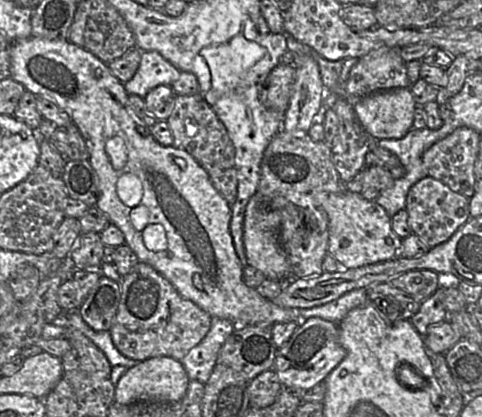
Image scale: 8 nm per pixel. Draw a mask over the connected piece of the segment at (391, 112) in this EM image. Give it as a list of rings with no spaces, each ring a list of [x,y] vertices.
[[[396,88],[361,98],[354,110],[361,125],[375,139],[402,139],[413,129],[417,107],[409,88]]]

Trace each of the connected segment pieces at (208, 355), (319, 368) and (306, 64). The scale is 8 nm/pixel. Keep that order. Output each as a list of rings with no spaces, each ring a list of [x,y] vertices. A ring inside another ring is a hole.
[[[212,317],[206,336],[181,359],[190,380],[203,384],[208,381],[217,364],[218,352],[234,330],[234,324],[223,318]]]
[[[312,317],[299,325],[290,339],[277,349],[273,371],[284,388],[303,397],[307,390],[323,382],[345,356],[346,351],[339,340],[338,324]]]
[[[293,54],[295,81],[282,129],[308,132],[322,104],[323,82],[317,62],[311,55]]]

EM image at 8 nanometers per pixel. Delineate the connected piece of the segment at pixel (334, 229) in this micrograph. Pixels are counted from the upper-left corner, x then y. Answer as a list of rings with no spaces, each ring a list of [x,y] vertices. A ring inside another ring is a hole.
[[[343,189],[329,195],[324,209],[328,216],[328,253],[342,268],[358,268],[399,257],[402,239],[392,230],[392,218],[375,200]]]

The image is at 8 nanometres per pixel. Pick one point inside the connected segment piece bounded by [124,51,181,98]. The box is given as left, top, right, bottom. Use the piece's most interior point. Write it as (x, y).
(154, 70)

